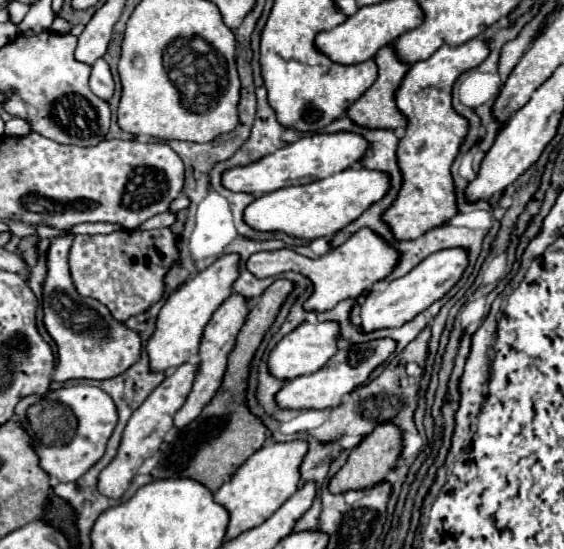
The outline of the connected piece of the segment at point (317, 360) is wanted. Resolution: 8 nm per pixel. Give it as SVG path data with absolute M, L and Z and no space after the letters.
M303 322L293 332L289 332L269 354L269 372L277 378L291 380L297 376L307 376L323 368L337 352L337 338L339 338L339 324L337 322Z

